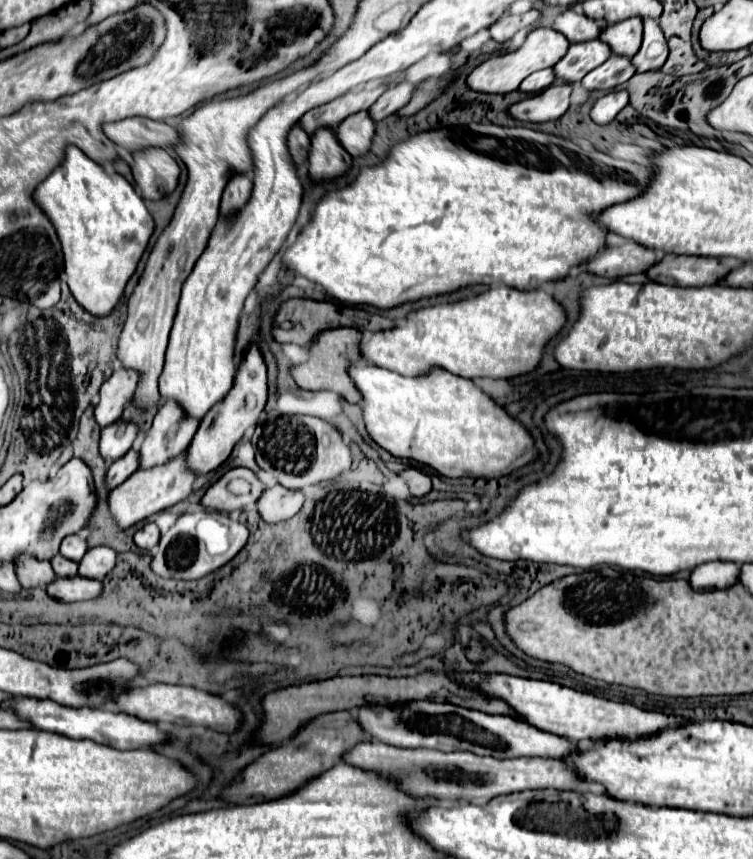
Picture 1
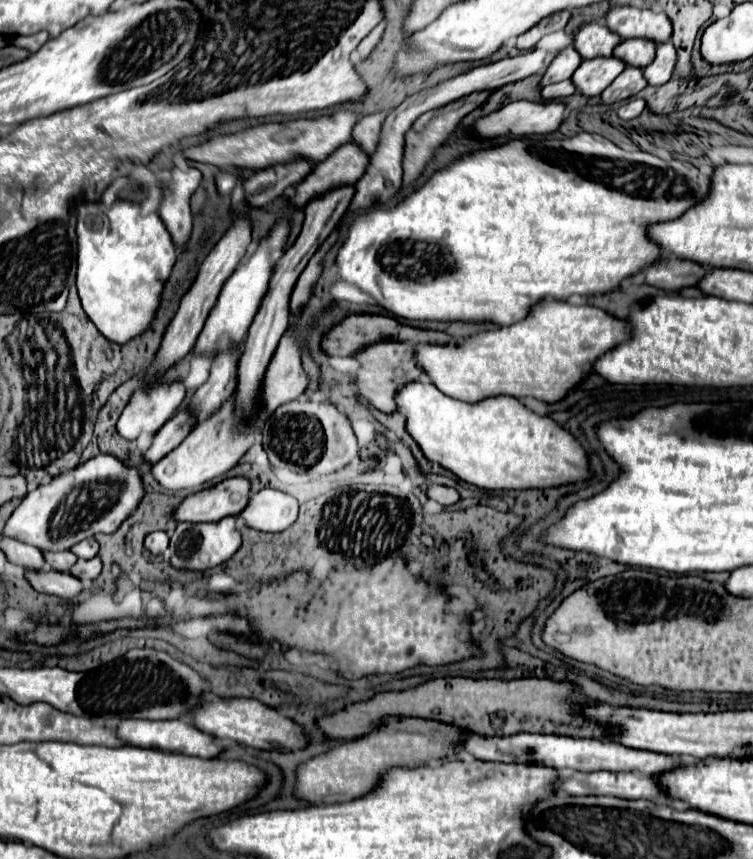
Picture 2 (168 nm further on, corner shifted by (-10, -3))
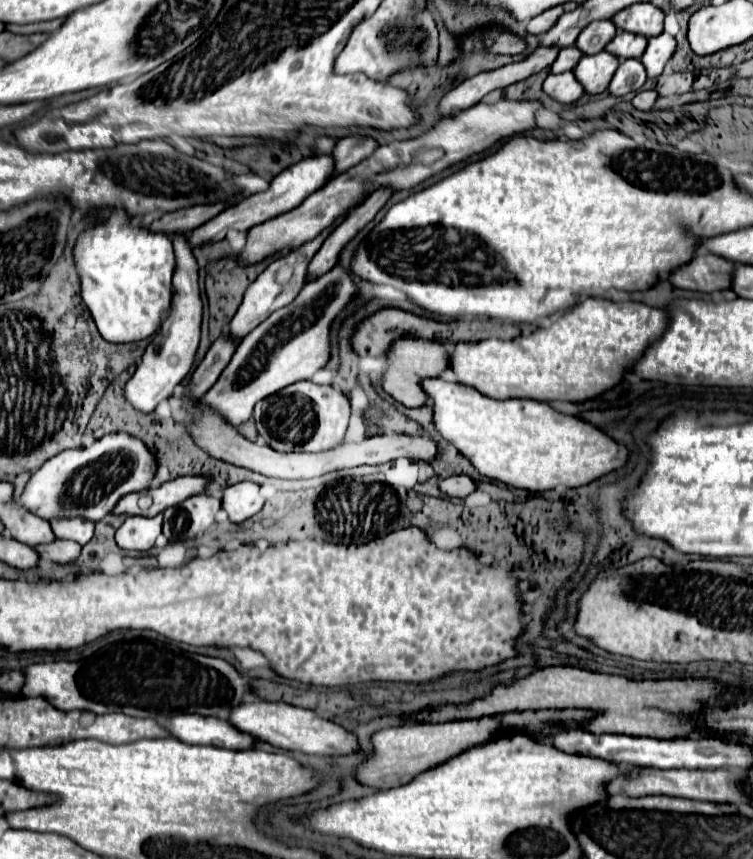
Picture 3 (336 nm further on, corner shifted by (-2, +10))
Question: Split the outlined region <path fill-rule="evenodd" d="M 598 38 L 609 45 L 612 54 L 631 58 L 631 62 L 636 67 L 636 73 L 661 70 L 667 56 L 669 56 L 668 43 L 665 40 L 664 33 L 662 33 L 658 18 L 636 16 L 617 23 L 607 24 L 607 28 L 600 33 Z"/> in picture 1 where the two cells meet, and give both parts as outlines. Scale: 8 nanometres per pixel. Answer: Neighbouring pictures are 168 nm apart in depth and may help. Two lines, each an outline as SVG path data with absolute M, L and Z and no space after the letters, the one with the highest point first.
M629 17L617 23L607 24L607 28L598 38L609 45L612 54L632 58L641 48L643 30L642 18Z
M642 18L644 25L641 48L631 58L636 73L650 72L661 70L669 49L664 33L662 33L658 18Z

